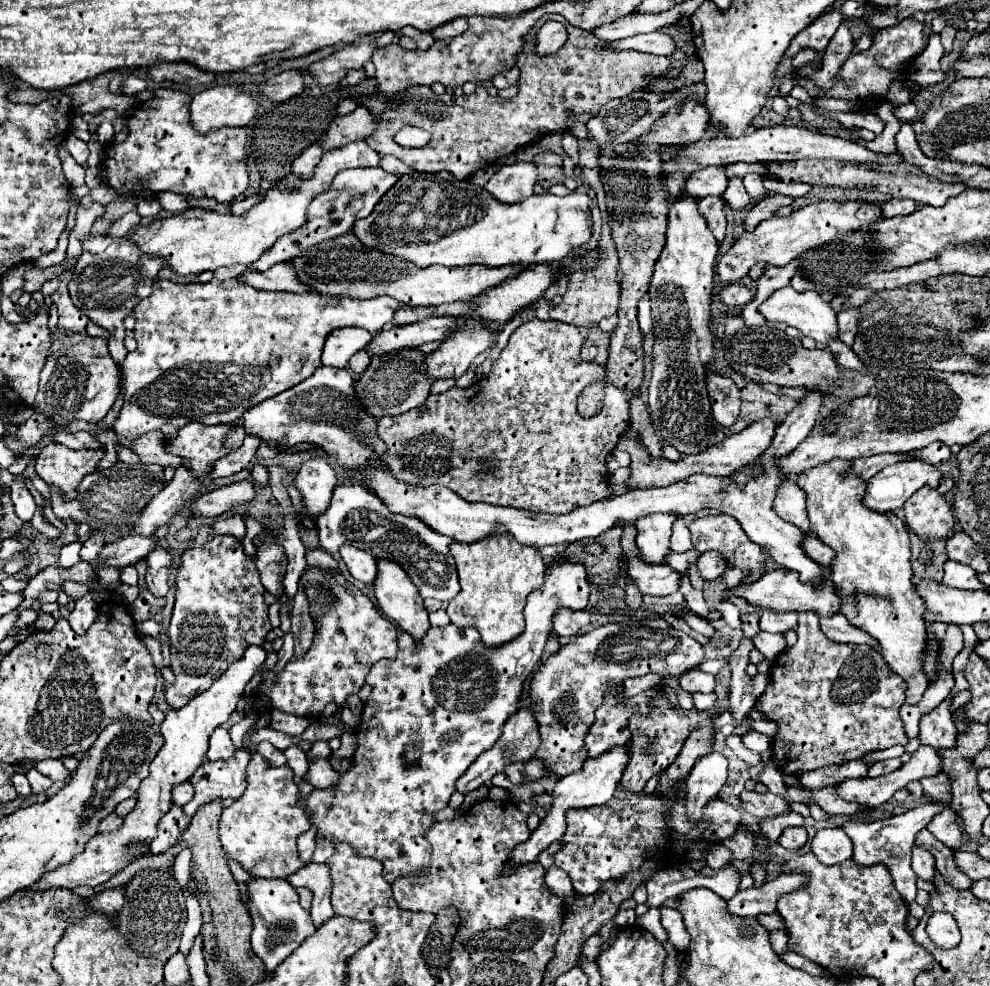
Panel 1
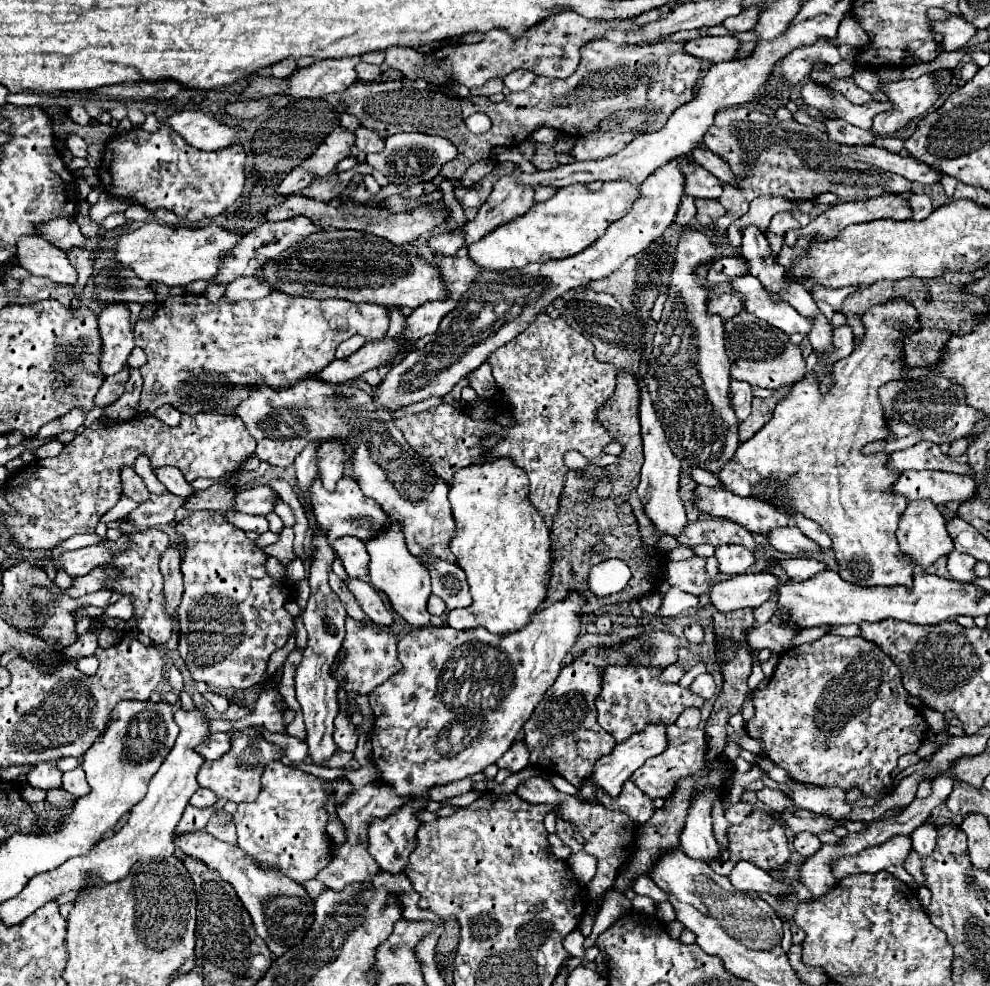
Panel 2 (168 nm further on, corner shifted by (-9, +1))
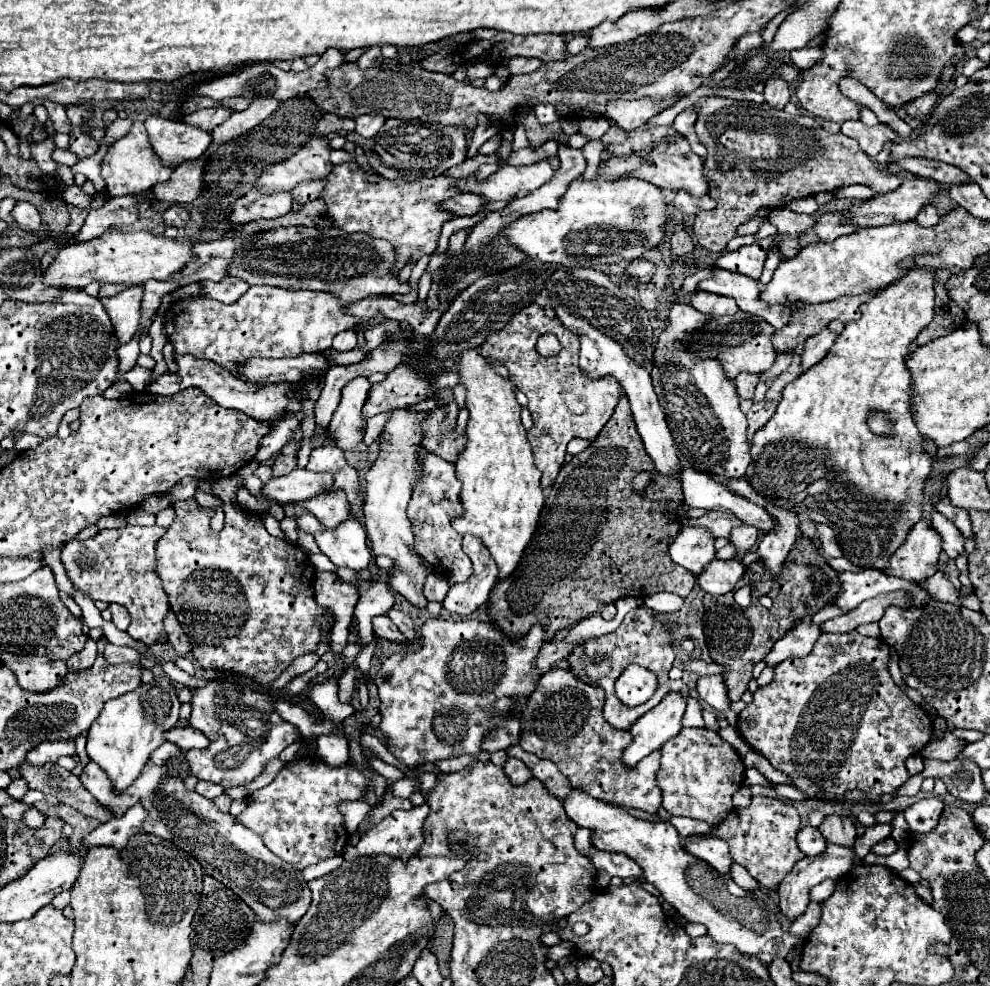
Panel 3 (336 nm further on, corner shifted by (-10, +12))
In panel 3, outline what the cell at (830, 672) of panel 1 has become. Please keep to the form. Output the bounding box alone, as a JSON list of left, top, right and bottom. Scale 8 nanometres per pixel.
[737,631,933,803]

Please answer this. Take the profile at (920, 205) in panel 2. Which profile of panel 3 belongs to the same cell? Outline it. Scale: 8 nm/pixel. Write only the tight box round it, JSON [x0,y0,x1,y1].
[917,203,939,225]

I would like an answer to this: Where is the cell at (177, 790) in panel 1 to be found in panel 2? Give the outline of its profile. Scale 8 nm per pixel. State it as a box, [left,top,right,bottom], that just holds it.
[190,788,218,808]

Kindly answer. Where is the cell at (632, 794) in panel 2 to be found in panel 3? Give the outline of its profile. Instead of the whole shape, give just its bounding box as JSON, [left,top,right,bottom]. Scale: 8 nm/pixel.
[519,667,661,813]

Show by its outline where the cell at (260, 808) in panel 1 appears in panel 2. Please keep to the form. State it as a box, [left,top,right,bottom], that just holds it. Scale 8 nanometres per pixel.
[234,762,334,884]

